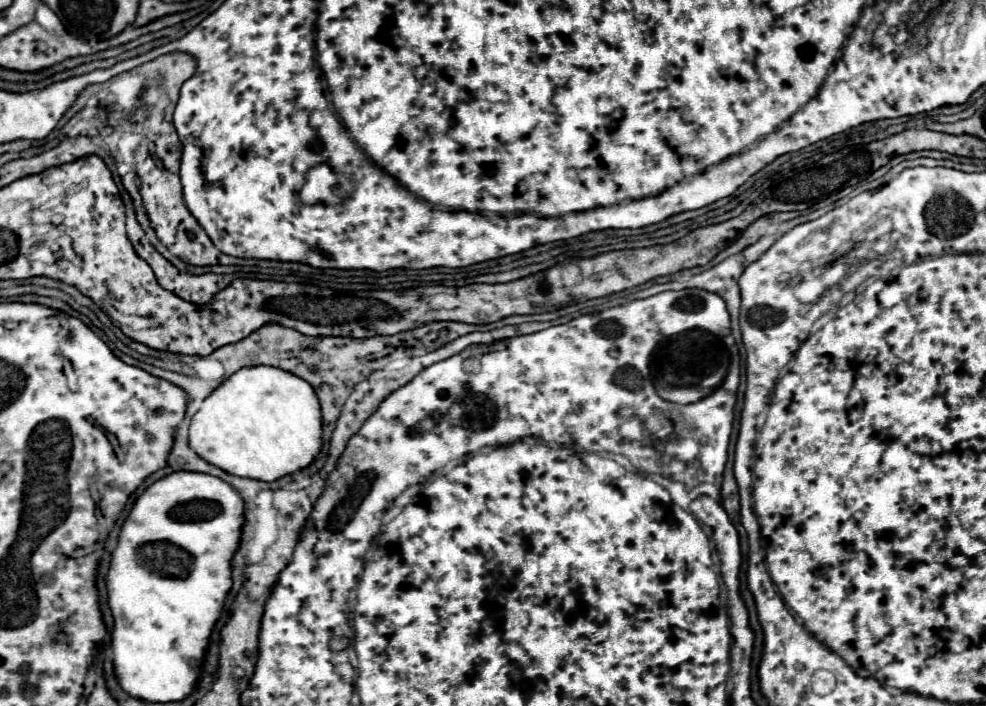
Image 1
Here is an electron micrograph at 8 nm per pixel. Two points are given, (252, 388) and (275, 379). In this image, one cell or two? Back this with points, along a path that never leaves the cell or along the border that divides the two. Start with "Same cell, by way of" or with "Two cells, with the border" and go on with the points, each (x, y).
Same cell, by way of (263, 380)

